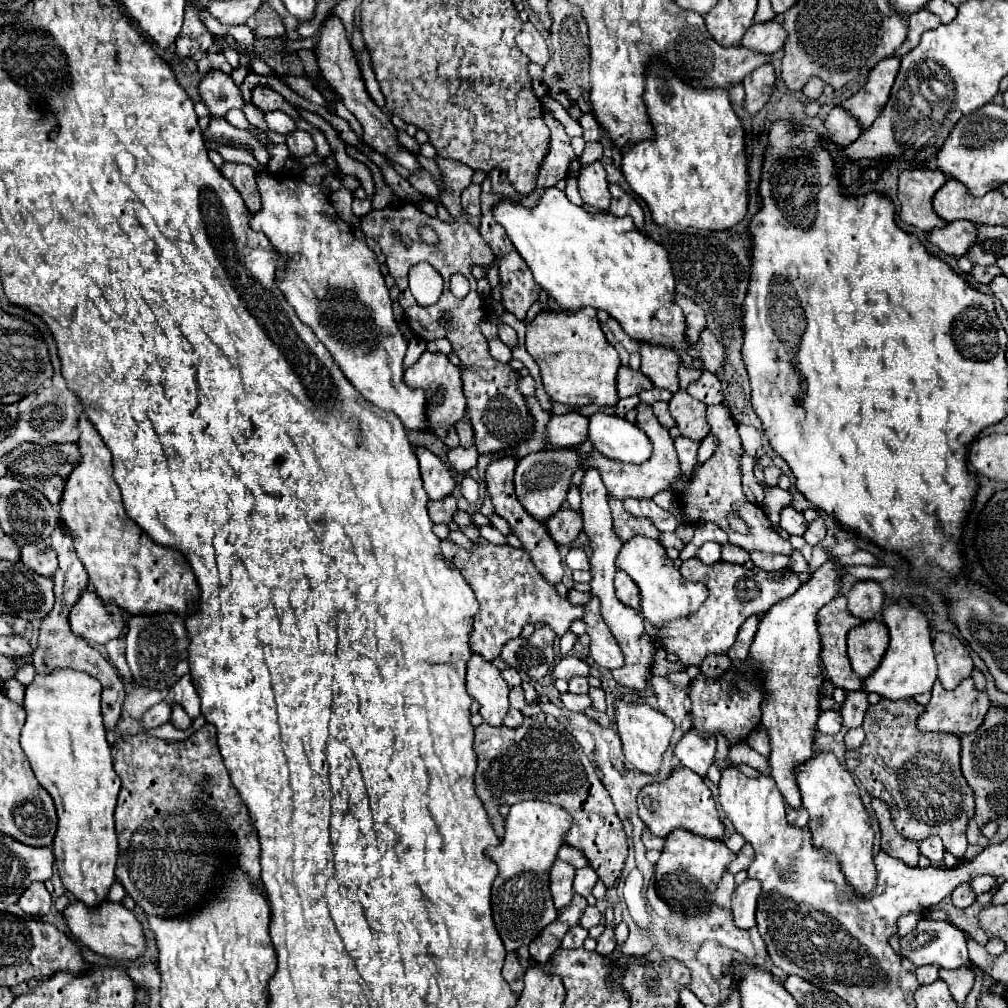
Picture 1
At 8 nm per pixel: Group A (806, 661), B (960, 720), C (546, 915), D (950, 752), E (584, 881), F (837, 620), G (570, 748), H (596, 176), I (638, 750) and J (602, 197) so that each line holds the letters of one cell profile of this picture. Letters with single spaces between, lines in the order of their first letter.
A
B
C
D
E
F
G
H J
I

